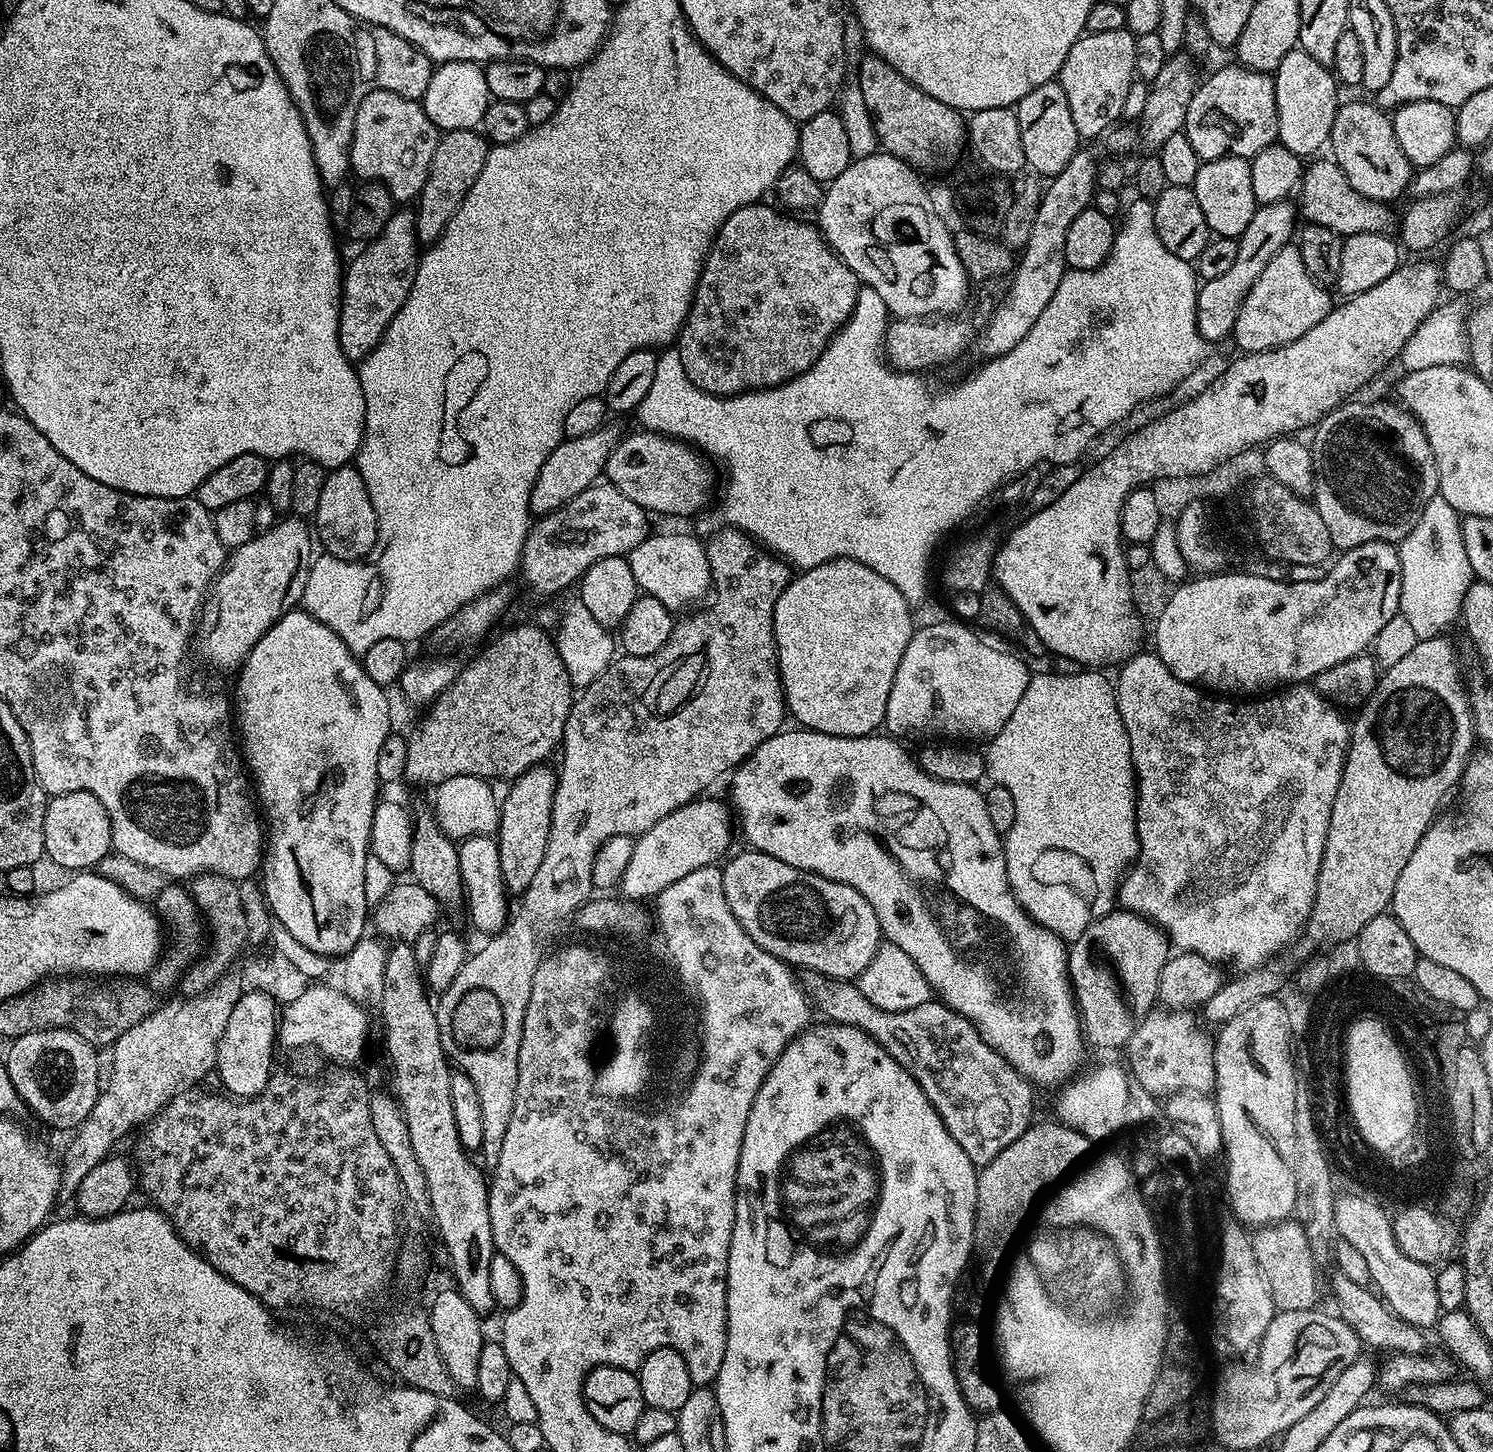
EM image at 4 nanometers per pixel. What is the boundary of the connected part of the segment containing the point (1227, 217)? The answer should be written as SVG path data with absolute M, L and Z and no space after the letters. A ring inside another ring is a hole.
M1223 156L1201 163L1191 190L1202 206L1209 233L1220 238L1238 238L1250 226L1258 207L1254 198L1254 185L1250 170L1252 161L1246 156Z

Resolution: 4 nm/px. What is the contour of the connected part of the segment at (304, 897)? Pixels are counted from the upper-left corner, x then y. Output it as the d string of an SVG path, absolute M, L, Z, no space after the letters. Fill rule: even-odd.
M303 610L287 612L281 620L274 622L274 626L270 626L270 630L266 630L266 634L262 634L262 638L258 638L258 642L240 665L236 678L234 724L238 729L238 744L242 749L242 759L246 765L247 775L254 785L254 792L267 824L266 851L262 856L263 896L271 915L278 922L282 922L302 946L308 947L318 955L344 958L365 935L364 920L366 924L370 916L370 905L366 898L363 875L366 858L370 854L372 819L378 803L376 788L381 787L378 778L378 753L382 742L386 742L386 738L393 731L392 720L388 717L388 696L384 693L387 691L381 685L376 684L374 678L370 678L370 674L366 674L357 653L351 652L346 642L342 642L342 638L338 638L338 634L330 630L330 626L318 622L318 618L314 618L309 612Z

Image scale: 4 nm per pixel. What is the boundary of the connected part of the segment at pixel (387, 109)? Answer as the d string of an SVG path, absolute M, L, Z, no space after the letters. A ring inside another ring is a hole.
M374 90L362 98L354 118L354 134L348 157L352 163L351 171L360 175L364 182L381 184L392 195L393 201L415 201L419 197L422 186L426 186L426 178L430 174L430 162L434 162L434 150L438 139L438 130L430 118L426 118L423 103L419 100L402 98L402 94L394 94L386 90Z

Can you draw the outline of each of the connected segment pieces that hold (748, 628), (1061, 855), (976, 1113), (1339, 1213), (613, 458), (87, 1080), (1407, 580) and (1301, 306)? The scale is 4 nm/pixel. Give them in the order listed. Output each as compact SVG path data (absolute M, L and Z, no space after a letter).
M731 526L723 529L712 541L707 541L707 554L709 558L710 574L712 575L712 585L714 595L711 597L712 605L704 608L701 612L696 612L693 616L688 616L685 620L677 619L672 625L670 638L666 638L666 644L662 650L658 650L649 656L626 656L621 655L613 659L605 672L601 672L583 689L584 693L575 697L570 718L566 718L564 738L562 741L562 751L564 757L560 760L558 775L556 778L556 793L554 794L554 806L552 807L552 821L550 822L550 838L546 846L546 858L542 858L542 866L534 874L530 881L530 886L519 897L520 909L511 913L510 919L499 932L491 937L489 944L481 946L477 952L473 951L468 959L464 961L462 970L458 970L458 978L450 982L450 986L445 992L439 993L435 1001L436 1017L438 1018L438 1030L440 1031L440 1041L442 1050L449 1061L459 1071L470 1078L474 1084L474 1090L478 1090L478 1098L482 1102L482 1164L485 1169L491 1170L498 1166L498 1154L502 1154L502 1138L506 1138L506 1126L510 1126L510 1114L514 1114L514 1094L518 1086L518 1046L522 1038L522 1022L526 1014L526 1006L530 1002L530 990L534 986L534 970L538 970L541 960L546 955L544 947L548 944L548 939L555 934L560 928L563 920L568 920L577 915L580 907L588 903L593 895L592 886L592 866L598 850L610 838L619 836L638 837L654 822L662 822L666 814L686 806L692 800L697 799L719 776L727 777L729 773L740 767L747 760L750 753L762 742L766 742L770 737L777 736L785 727L784 716L786 720L786 705L784 703L784 687L780 681L780 671L776 661L776 643L774 642L774 630L772 629L772 619L774 618L774 606L786 590L790 579L789 565L785 564L779 556L772 555L761 545L757 544L751 536L739 531Z
M1076 670L1073 676L1051 676L1048 672L1041 676L1033 675L1026 686L1026 694L1022 694L1022 699L1018 701L1018 710L1014 710L1006 726L1002 726L1002 730L998 730L998 734L987 741L988 752L983 753L987 779L992 784L1006 786L1006 790L1010 790L1014 797L1014 826L1010 826L1010 830L1003 837L1006 874L1012 893L1016 895L1016 901L1024 907L1031 920L1065 942L1076 940L1082 930L1091 926L1093 920L1103 916L1110 906L1117 903L1118 885L1126 869L1135 861L1136 853L1140 851L1136 833L1136 772L1132 769L1130 738L1126 734L1122 714L1118 714L1113 681L1104 676L1107 675L1096 670Z
M805 971L802 976L804 991L807 992L809 1001L814 1005L815 1011L821 1017L827 1018L833 1024L845 1024L862 1030L874 1042L878 1042L898 1062L898 1066L905 1068L922 1086L922 1094L930 1098L930 1106L942 1118L946 1130L950 1130L950 1138L966 1150L966 1158L977 1166L994 1162L994 1158L1010 1142L1014 1142L1033 1123L1032 1117L1032 1092L1033 1085L1027 1078L1018 1074L998 1050L994 1050L978 1034L978 1030L962 1014L952 1008L946 1007L939 999L927 1000L922 1006L914 1006L910 1010L878 1010L857 984L850 980L835 980L826 974Z
M1341 1193L1335 1202L1335 1228L1341 1239L1350 1242L1350 1246L1356 1247L1366 1257L1370 1281L1393 1314L1405 1320L1407 1324L1416 1324L1416 1307L1420 1303L1431 1305L1434 1300L1433 1269L1422 1262L1406 1258L1394 1238L1394 1230L1389 1230L1384 1216L1363 1200L1349 1198Z
M636 430L636 433L617 441L607 459L603 475L607 483L622 491L632 502L637 502L644 511L668 516L690 516L707 504L712 490L712 478L703 462L706 463L703 457L685 441L673 440L656 432Z
M70 1028L38 1029L37 1032L22 1034L17 1037L14 1046L6 1051L6 1063L10 1082L14 1082L14 1090L18 1090L25 1109L36 1116L44 1124L52 1128L69 1128L75 1130L94 1110L96 1100L102 1091L102 1072L96 1061L97 1049L79 1032Z
M1437 495L1422 510L1414 530L1399 541L1402 566L1402 594L1399 615L1404 616L1416 640L1429 640L1447 633L1452 623L1457 623L1466 590L1474 579L1470 562L1466 559L1466 546L1462 546L1461 515L1442 497Z
M1290 242L1270 258L1258 282L1250 286L1250 294L1246 294L1238 310L1238 322L1234 322L1231 339L1236 340L1239 351L1244 354L1286 346L1294 342L1294 338L1302 338L1306 330L1314 330L1314 326L1332 311L1334 300L1328 297L1328 292L1325 285L1310 278L1299 247Z

